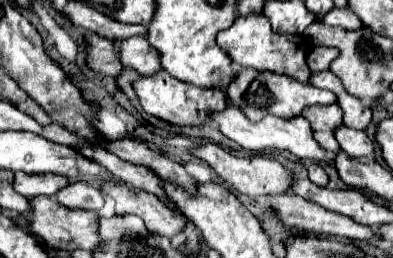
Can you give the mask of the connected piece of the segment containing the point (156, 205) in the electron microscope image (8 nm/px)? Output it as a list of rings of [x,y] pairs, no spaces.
[[[126,183],[120,187],[104,187],[104,193],[108,193],[116,201],[116,213],[132,213],[144,219],[148,231],[160,233],[166,237],[172,237],[182,231],[184,217],[176,215],[174,211],[168,211],[156,195],[148,195],[140,189],[132,189]]]

